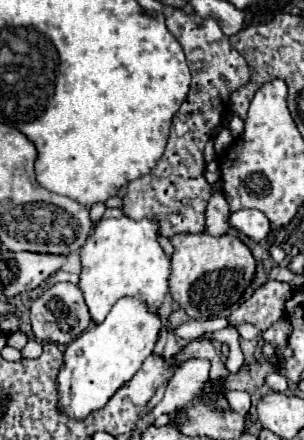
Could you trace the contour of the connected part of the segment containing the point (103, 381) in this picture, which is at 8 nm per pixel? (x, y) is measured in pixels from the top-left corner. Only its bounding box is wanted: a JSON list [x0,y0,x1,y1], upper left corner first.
[56,300,160,420]

